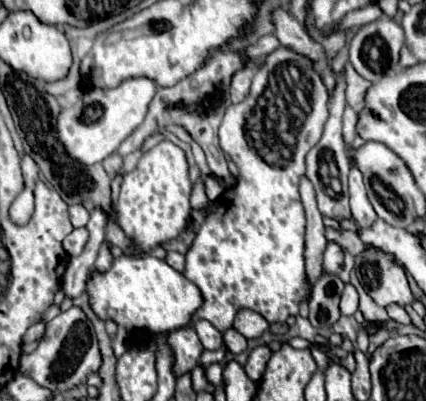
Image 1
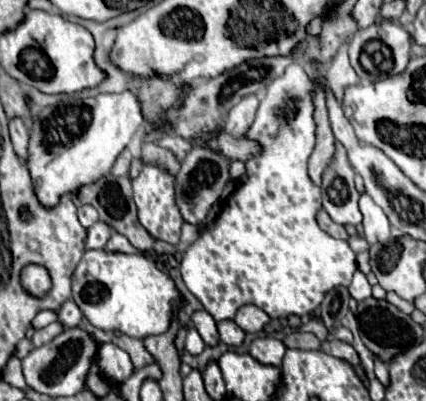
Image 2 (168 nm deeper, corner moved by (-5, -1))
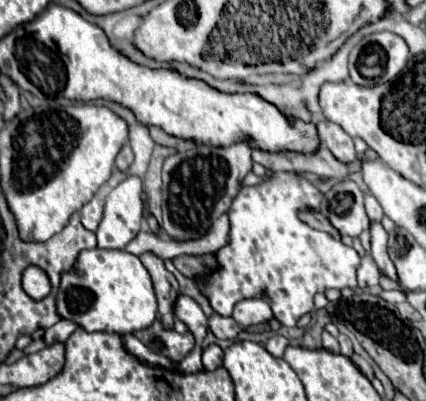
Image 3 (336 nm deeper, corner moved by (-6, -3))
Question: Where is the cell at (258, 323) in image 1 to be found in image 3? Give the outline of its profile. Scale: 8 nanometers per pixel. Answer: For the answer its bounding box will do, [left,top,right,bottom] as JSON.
[232,299,272,327]

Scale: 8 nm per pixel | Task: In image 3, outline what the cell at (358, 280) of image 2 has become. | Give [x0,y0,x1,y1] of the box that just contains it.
[358,255,378,287]

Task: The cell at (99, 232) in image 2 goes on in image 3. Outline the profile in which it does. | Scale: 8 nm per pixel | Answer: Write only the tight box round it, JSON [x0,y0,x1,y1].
[96,177,142,249]

